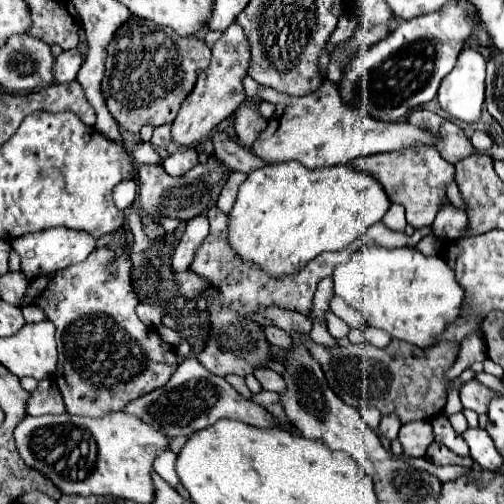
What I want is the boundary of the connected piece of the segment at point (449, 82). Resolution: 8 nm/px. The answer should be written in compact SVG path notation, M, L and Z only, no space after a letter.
M464 49L456 67L440 83L442 109L462 121L476 121L484 103L484 71L486 59L474 49Z

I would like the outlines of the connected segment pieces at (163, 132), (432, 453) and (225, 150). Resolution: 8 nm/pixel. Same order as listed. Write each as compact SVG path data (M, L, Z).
M160 125L154 127L154 135L152 135L152 145L170 145L172 143L172 135L170 135L170 125Z
M434 441L427 449L425 458L435 466L460 465L460 467L472 467L470 457L462 457L452 453L448 447Z
M216 135L214 139L214 151L216 157L232 171L244 171L244 173L252 173L260 167L266 167L268 163L264 163L264 159L258 159L254 153L250 153L246 147L238 145L234 139L226 137L226 135Z

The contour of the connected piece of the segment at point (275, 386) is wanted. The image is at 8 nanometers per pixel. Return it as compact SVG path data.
M260 369L258 373L254 373L254 377L262 383L262 387L264 387L266 391L284 393L284 389L286 389L286 383L284 383L282 375L278 375L278 373L272 371L272 369Z

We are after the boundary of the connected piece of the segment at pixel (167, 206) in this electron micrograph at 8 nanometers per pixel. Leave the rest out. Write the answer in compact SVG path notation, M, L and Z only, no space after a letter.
M210 157L210 161L204 165L198 163L184 177L170 177L162 167L138 165L140 213L146 219L150 219L152 223L160 223L160 219L164 219L164 217L176 217L180 221L188 221L188 219L192 219L192 215L200 215L204 209L208 209L212 191L214 191L212 187L216 187L222 177L224 177L224 167L220 167L220 161L216 157Z

